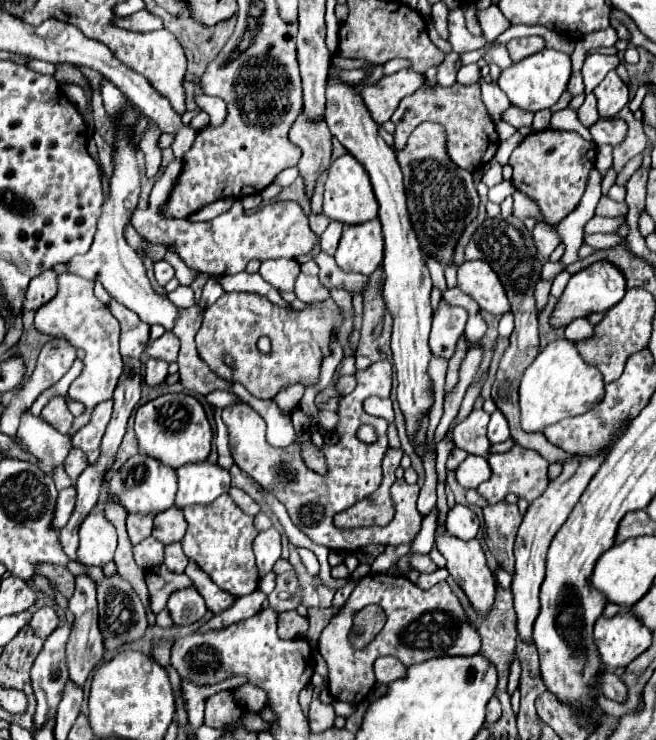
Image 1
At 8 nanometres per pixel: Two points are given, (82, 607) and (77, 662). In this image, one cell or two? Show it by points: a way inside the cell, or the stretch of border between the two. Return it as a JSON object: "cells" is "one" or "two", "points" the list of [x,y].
{"cells":"one","points":[[77,619]]}

